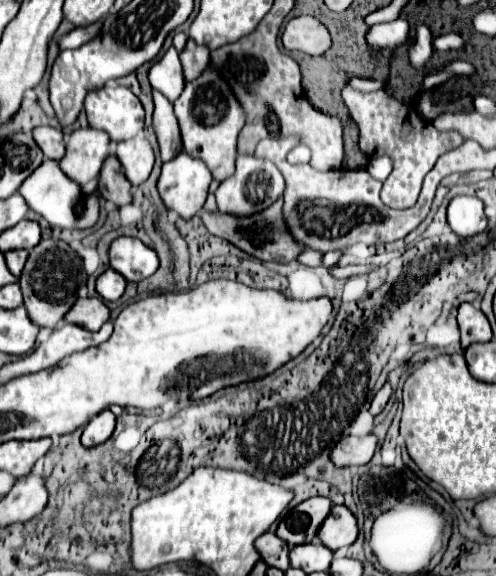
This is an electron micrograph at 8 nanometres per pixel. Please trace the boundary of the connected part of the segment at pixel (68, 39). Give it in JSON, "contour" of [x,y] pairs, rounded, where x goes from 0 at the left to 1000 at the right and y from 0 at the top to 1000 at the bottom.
{"contour":[[[206,35],[190,38],[185,45],[149,49],[149,52],[145,52],[145,56],[137,56],[133,63],[125,63],[125,69],[121,69],[121,87],[133,87],[133,83],[157,83],[157,80],[165,80],[165,76],[181,73],[185,66],[194,66],[194,63],[198,63],[202,49],[206,49]]]}

